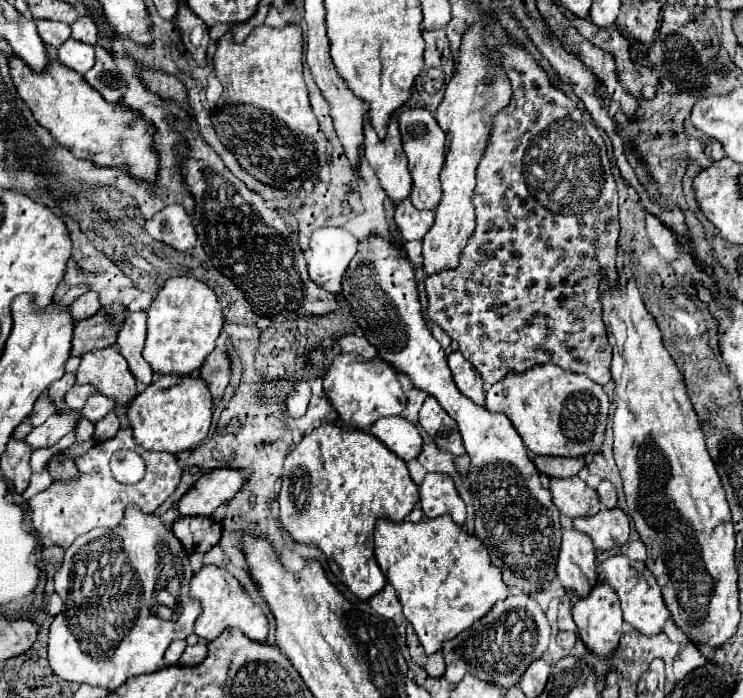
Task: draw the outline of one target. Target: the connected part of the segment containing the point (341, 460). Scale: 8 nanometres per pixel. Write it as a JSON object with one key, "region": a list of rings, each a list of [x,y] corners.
{"region":[[[326,423],[306,435],[284,461],[282,491],[278,495],[280,525],[294,541],[314,543],[326,555],[328,567],[336,579],[360,601],[368,601],[386,585],[386,577],[382,575],[372,553],[374,525],[378,519],[388,519],[394,523],[404,521],[418,499],[418,487],[412,483],[406,463],[390,453],[376,437],[370,433],[366,435],[364,431],[350,433],[334,423]]]}

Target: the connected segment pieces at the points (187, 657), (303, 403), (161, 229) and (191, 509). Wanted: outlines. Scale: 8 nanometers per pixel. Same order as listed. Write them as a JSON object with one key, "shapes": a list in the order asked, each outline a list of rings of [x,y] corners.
{"shapes":[[[[198,643],[194,647],[186,647],[186,651],[180,659],[180,665],[198,665],[200,661],[204,661],[206,655],[208,655],[208,649],[202,643]]],[[[308,381],[296,383],[296,385],[290,389],[288,397],[286,397],[286,411],[288,411],[288,415],[290,415],[290,417],[302,417],[302,415],[306,413],[306,409],[308,409],[310,397],[312,397],[312,393],[310,393]]],[[[168,205],[160,209],[152,219],[146,221],[146,233],[178,251],[192,249],[196,243],[192,217],[182,205]]],[[[212,469],[210,473],[204,473],[196,485],[178,501],[180,515],[210,517],[220,505],[230,501],[248,479],[250,473],[240,469]]]]}

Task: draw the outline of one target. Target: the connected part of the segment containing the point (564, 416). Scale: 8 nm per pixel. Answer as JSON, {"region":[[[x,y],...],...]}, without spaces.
{"region":[[[536,365],[522,375],[508,373],[502,381],[492,385],[486,391],[486,407],[492,413],[504,413],[518,435],[522,437],[530,455],[550,455],[550,457],[594,457],[602,453],[606,439],[606,425],[610,417],[610,399],[604,393],[602,385],[592,379],[558,369],[558,365]]]}

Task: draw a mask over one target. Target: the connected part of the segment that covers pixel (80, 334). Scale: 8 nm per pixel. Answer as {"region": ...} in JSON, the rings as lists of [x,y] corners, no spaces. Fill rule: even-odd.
{"region":[[[112,303],[110,307],[102,307],[94,317],[76,321],[72,355],[84,355],[92,349],[114,347],[124,321],[126,305],[122,303]]]}

